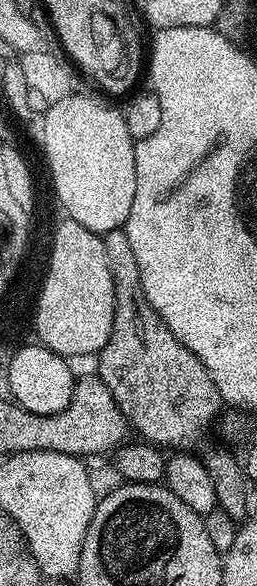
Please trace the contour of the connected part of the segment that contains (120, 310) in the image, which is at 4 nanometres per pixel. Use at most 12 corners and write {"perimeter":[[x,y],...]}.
{"perimeter":[[102,233],[115,309],[97,374],[146,443],[195,450],[221,394]]}

